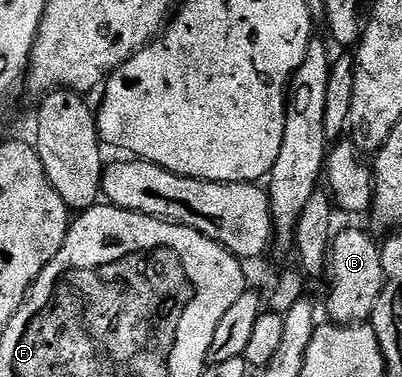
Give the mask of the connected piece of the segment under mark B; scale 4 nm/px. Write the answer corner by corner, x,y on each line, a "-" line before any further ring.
338,229
332,235
332,245
328,249
327,277
329,276
329,314
334,323
342,326
365,324
373,317
373,309
385,284
385,273
381,263
381,246
373,243
372,233
364,234
361,230

